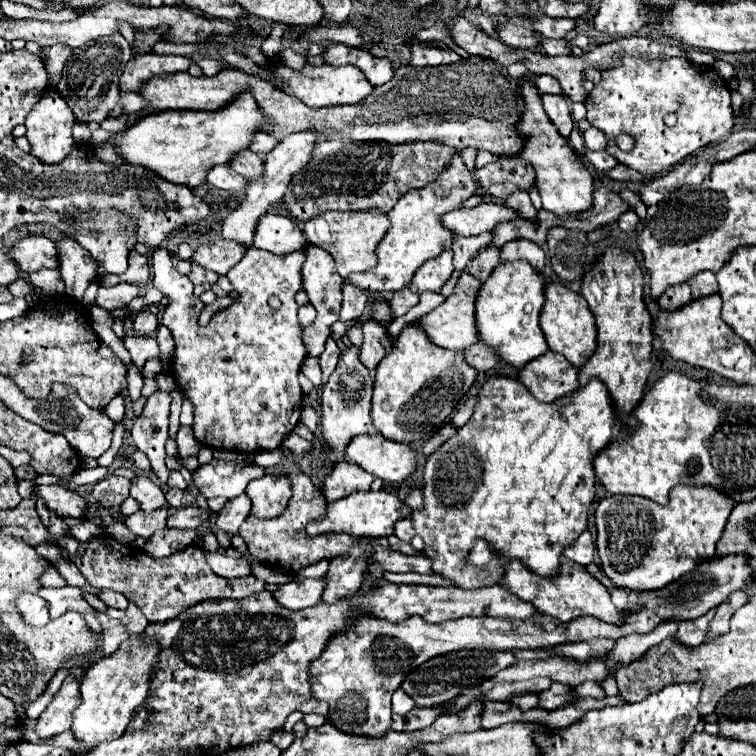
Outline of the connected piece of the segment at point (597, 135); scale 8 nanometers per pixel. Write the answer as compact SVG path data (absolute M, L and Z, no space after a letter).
M588 127L588 129L582 133L582 137L584 137L584 143L586 143L586 147L588 147L590 151L602 151L602 149L608 145L606 135L604 135L600 129L594 129L594 127Z

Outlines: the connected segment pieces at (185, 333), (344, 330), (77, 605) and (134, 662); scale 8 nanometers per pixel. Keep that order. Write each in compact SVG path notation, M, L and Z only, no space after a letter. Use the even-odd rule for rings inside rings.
M156 247L152 251L154 287L168 297L162 324L172 331L172 337L176 341L172 371L184 395L190 397L194 403L194 437L200 445L240 453L272 451L280 447L284 437L296 427L302 411L302 389L298 383L298 373L306 357L306 347L302 343L302 327L296 315L298 305L294 301L294 295L302 287L300 277L302 263L304 263L302 251L292 251L288 255L272 255L256 247L248 247L240 263L236 263L226 274L239 293L240 301L216 313L206 327L200 327L198 319L205 305L193 295L194 285L188 276L184 276L191 272L190 261L180 260L176 271L170 261L170 253L164 247ZM272 259L298 259L298 265L288 263L278 267L278 263L274 263ZM272 295L282 301L280 309L272 309L268 305L268 299Z
M360 317L360 319L356 319L356 321L336 321L334 325L332 325L332 339L334 341L340 341L340 339L346 339L346 335L348 335L348 331L350 331L350 327L354 327L354 325L360 325L364 319Z
M42 587L38 591L38 595L48 603L48 611L50 611L52 619L64 615L66 611L78 611L78 613L94 613L96 611L84 599L84 591L78 587Z
M134 635L124 641L116 653L88 667L84 679L80 681L82 703L72 713L72 735L86 745L86 749L82 749L84 753L92 751L98 743L122 737L132 713L148 697L148 677L152 675L154 665L156 645L152 645L152 641L142 641L140 635Z

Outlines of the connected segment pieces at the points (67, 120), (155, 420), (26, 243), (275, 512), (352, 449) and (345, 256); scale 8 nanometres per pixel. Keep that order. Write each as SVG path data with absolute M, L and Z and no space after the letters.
M44 93L42 99L34 105L26 117L26 139L32 145L32 155L42 163L54 165L64 161L74 149L72 125L74 117L66 101L50 99L50 93Z
M166 391L152 393L146 399L144 409L130 431L138 451L142 451L150 459L151 469L162 483L166 483L170 475L170 471L164 465L164 459L166 459L164 443L168 439L170 403L172 403L170 393Z
M42 235L20 239L10 253L12 253L12 259L26 273L40 271L40 269L58 269L60 265L56 241Z
M284 473L264 475L262 479L250 481L246 487L246 495L252 501L252 515L258 519L274 519L284 513L292 489L288 485L288 477Z
M380 433L354 437L346 449L348 463L360 465L370 475L384 479L386 483L404 483L418 465L418 459L410 445L384 441Z
M328 211L304 223L306 239L334 257L336 269L342 277L358 271L368 271L376 265L376 245L382 241L386 231L388 217L380 215L380 211Z

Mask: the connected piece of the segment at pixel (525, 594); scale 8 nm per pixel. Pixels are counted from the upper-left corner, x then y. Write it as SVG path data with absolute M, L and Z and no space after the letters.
M564 559L560 577L554 577L554 579L536 577L536 573L524 569L524 565L520 565L518 561L512 561L508 563L508 573L504 575L502 587L514 593L516 597L532 603L538 613L550 615L562 623L568 623L584 615L592 615L606 623L616 623L616 625L624 623L624 613L614 607L608 589L596 577L592 577L584 565L578 565L576 561L570 561L570 559Z

